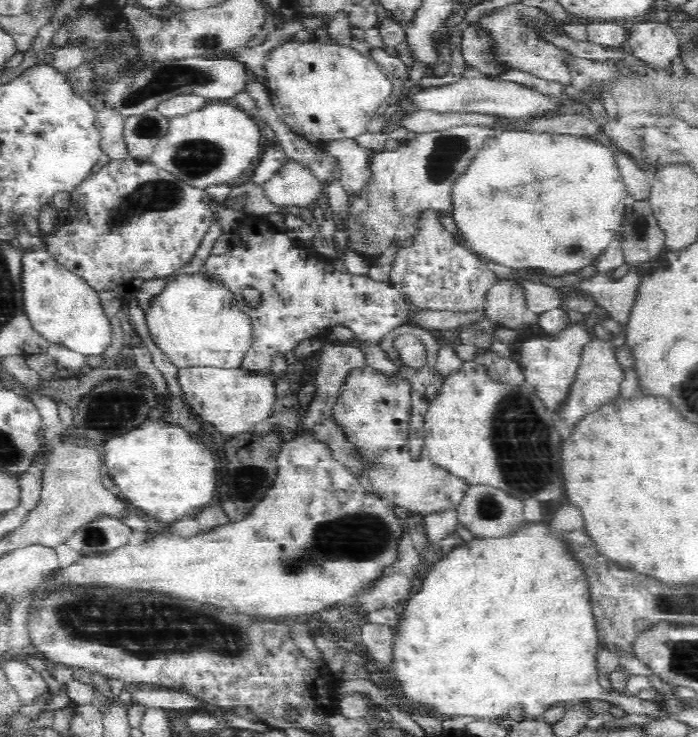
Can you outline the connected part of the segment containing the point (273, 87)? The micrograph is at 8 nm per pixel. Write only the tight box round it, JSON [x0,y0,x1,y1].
[265,38,392,144]

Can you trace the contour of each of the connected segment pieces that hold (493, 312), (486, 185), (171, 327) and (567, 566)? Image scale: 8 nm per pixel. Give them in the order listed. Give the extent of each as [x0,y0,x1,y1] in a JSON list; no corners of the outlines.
[[483,279,525,329],[452,132,630,277],[144,275,253,369],[389,517,656,720]]

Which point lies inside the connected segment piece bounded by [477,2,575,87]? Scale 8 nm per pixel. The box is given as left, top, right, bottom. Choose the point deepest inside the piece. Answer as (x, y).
(517, 45)

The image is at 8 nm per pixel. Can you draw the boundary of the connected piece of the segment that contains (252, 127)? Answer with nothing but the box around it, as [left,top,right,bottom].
[147,101,262,189]

